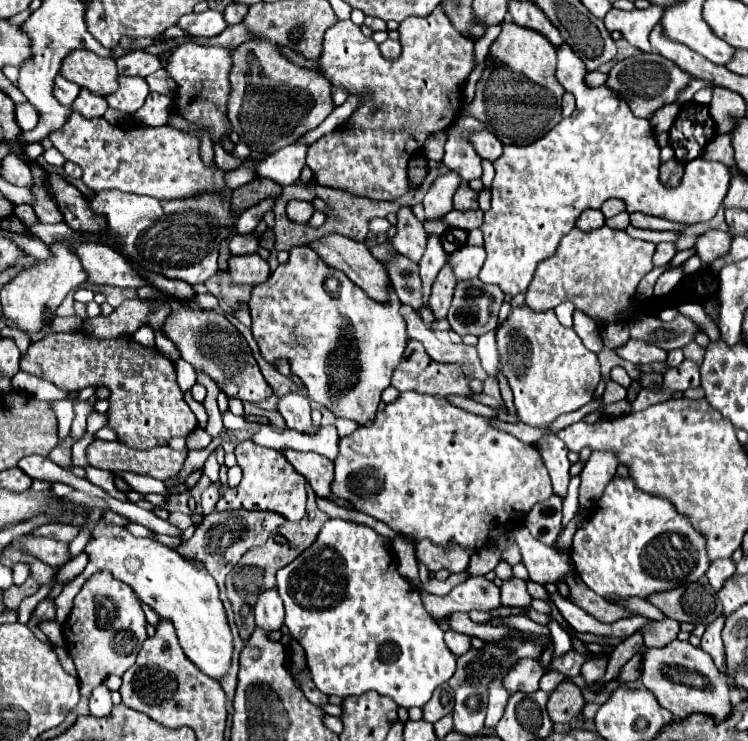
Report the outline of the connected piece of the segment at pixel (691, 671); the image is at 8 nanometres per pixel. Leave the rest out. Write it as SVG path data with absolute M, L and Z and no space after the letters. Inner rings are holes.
M672 640L662 648L652 648L644 652L644 666L640 676L644 688L648 688L658 704L684 720L690 714L710 716L714 722L724 722L732 714L730 688L726 676L712 664L712 658L702 648L692 646L690 642Z

